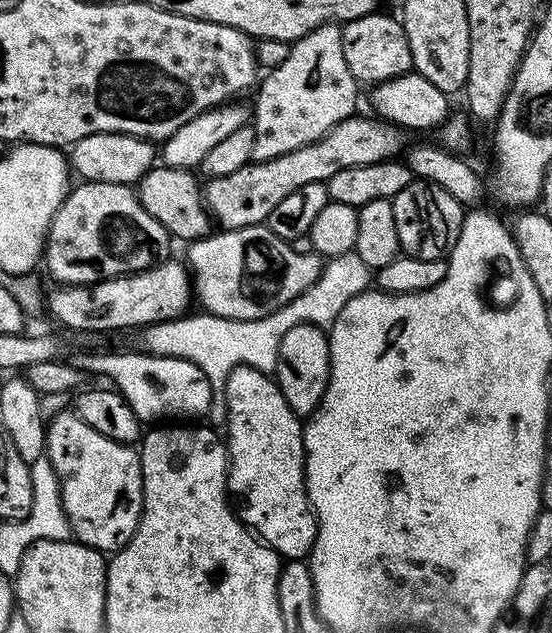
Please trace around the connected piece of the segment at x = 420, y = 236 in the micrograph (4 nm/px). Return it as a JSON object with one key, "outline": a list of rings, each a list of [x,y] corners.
{"outline":[[[416,178],[391,200],[393,217],[397,221],[400,252],[421,261],[437,261],[450,256],[461,233],[465,207],[435,183]]]}

